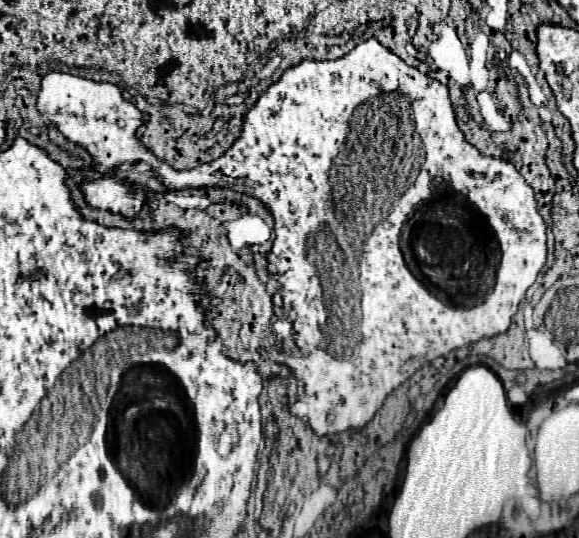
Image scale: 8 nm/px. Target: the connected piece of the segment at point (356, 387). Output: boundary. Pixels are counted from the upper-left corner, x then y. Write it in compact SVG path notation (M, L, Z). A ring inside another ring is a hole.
M367 39L363 43L359 43L353 51L349 51L347 55L339 57L339 59L333 59L333 61L301 61L299 65L293 65L289 67L281 79L277 83L273 83L251 107L249 107L249 113L245 115L245 121L243 121L243 139L235 139L235 143L229 147L229 151L225 151L223 157L219 157L217 161L211 161L211 163L203 163L195 169L189 169L189 171L175 171L171 165L159 161L147 147L143 147L137 137L135 137L135 131L137 127L143 123L141 119L141 111L125 101L121 97L121 91L111 85L111 83L95 83L95 81L89 81L89 79L83 79L83 77L75 77L75 75L69 75L69 73L59 73L59 71L53 71L53 73L47 73L43 77L43 83L41 83L41 91L39 91L39 99L37 99L37 109L47 113L49 121L63 133L63 137L67 141L73 141L77 143L79 147L83 147L91 157L93 157L93 171L101 173L99 179L89 179L85 183L79 183L79 189L83 191L83 197L87 201L89 207L95 207L95 209L101 209L101 211L111 211L111 213L117 213L121 215L123 219L129 219L133 221L137 217L137 213L141 211L141 207L145 203L151 203L153 201L153 191L145 191L143 187L139 187L137 183L133 185L123 185L117 175L115 175L115 169L121 165L121 163L129 163L129 165L135 165L135 163L147 163L155 173L157 173L157 179L161 181L163 185L163 191L159 193L167 193L167 191L185 191L185 189L199 189L203 187L203 173L215 173L215 171L221 171L223 175L227 177L233 177L233 179L247 179L251 181L249 186L238 187L239 191L244 191L246 194L259 199L265 209L273 215L275 219L275 241L273 241L273 247L271 251L265 255L267 259L267 273L269 277L273 277L275 281L279 281L279 295L283 299L283 313L281 317L277 317L275 321L271 321L271 327L275 331L277 344L282 348L281 352L285 355L285 367L291 369L293 377L297 381L303 381L303 387L301 387L301 397L287 405L289 413L295 415L295 417L307 417L307 423L311 427L311 431L317 435L317 437L323 437L323 435L331 435L331 433L341 433L341 431L347 431L349 427L351 429L363 429L375 415L375 411L383 405L383 397L387 397L391 391L395 391L403 381L407 381L417 369L421 369L425 363L431 363L433 359L437 357L443 357L447 355L449 351L457 349L457 347L465 347L465 345L471 345L471 343L477 343L481 339L487 339L487 337L495 337L495 335L501 335L509 329L511 325L511 319L513 315L517 313L517 307L521 303L521 299L525 297L525 291L535 283L541 267L545 265L545 259L547 259L547 237L545 237L545 223L539 215L539 209L537 209L537 201L535 201L535 195L533 195L533 189L525 183L525 179L521 177L521 173L505 159L497 159L497 157L485 157L479 153L477 147L473 147L463 131L457 127L457 121L455 121L455 111L453 111L453 105L451 105L451 99L449 99L449 89L447 85L439 83L437 79L431 79L427 77L425 73L421 73L419 69L407 65L405 61L401 61L391 49L387 49L385 45L381 45L377 39ZM413 119L415 119L415 131L420 137L417 137L415 133L415 147L413 147ZM439 183L445 183L449 189L457 191L457 193L465 193L469 197L469 201L473 205L477 205L477 209L487 217L489 225L493 227L497 239L499 239L499 245L501 245L501 263L499 263L499 269L497 269L497 279L495 279L495 287L491 291L491 295L481 303L481 305L475 305L475 307L453 307L453 305L445 305L441 299L437 299L429 289L419 281L410 271L405 261L403 261L403 253L400 249L400 238L401 227L403 223L407 221L407 215L413 211L413 207L425 199L431 199L435 195L435 187ZM337 193L341 193L341 197L345 197L345 201L341 201L341 209L345 209L345 221L337 219L337 221L329 221L329 225L321 225L319 229L319 223L325 223L327 221L327 215L329 215L329 209L331 209L331 217L337 215L337 209L335 209L335 197ZM311 231L317 231L313 233L313 241L309 241L309 249L305 249L305 243L307 243L307 235Z

